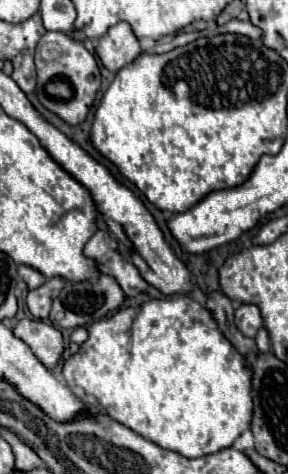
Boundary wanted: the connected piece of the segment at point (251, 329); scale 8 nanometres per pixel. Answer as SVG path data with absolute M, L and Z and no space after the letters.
M239 305L235 309L235 327L245 335L255 339L257 331L263 327L261 313L255 305Z

